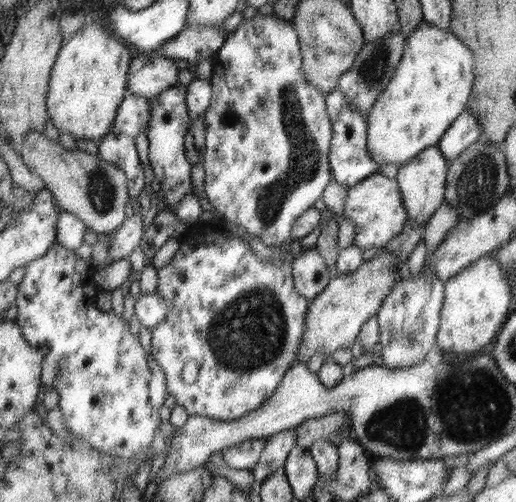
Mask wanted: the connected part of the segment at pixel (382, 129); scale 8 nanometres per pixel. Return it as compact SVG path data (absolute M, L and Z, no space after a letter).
M426 21L419 25L419 28L407 38L403 59L396 69L396 74L375 106L366 114L368 148L371 149L372 157L377 164L402 166L414 160L424 149L437 146L452 123L470 105L476 80L475 62L474 51L451 29L442 29Z

